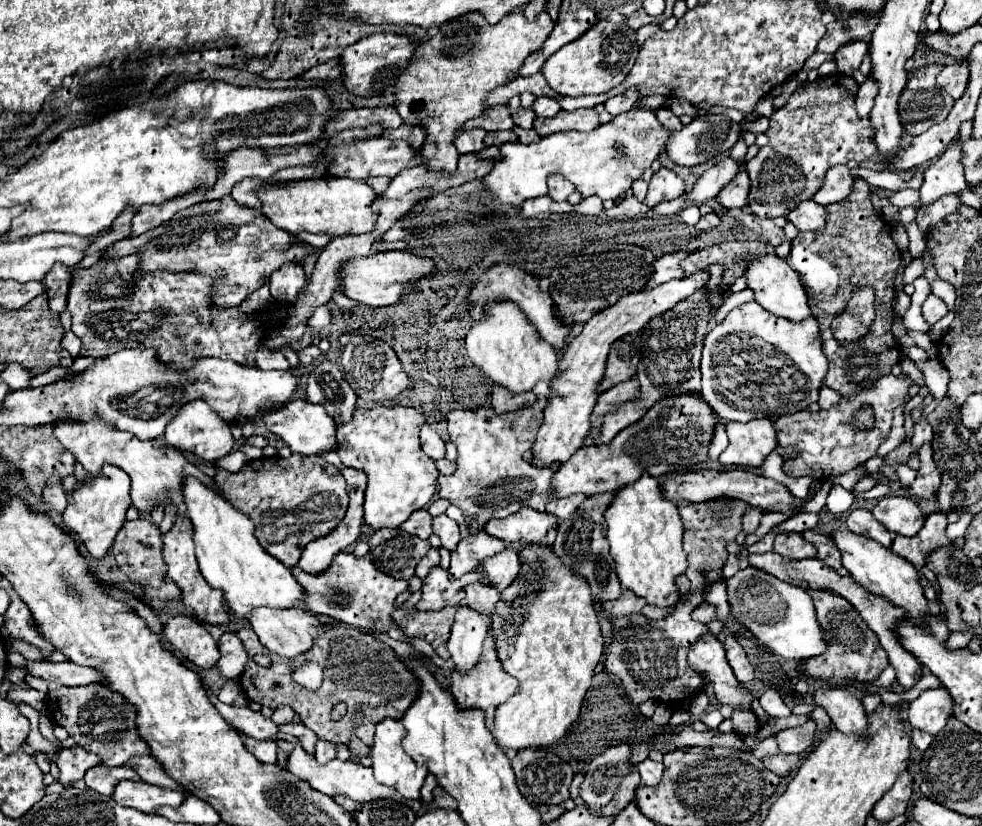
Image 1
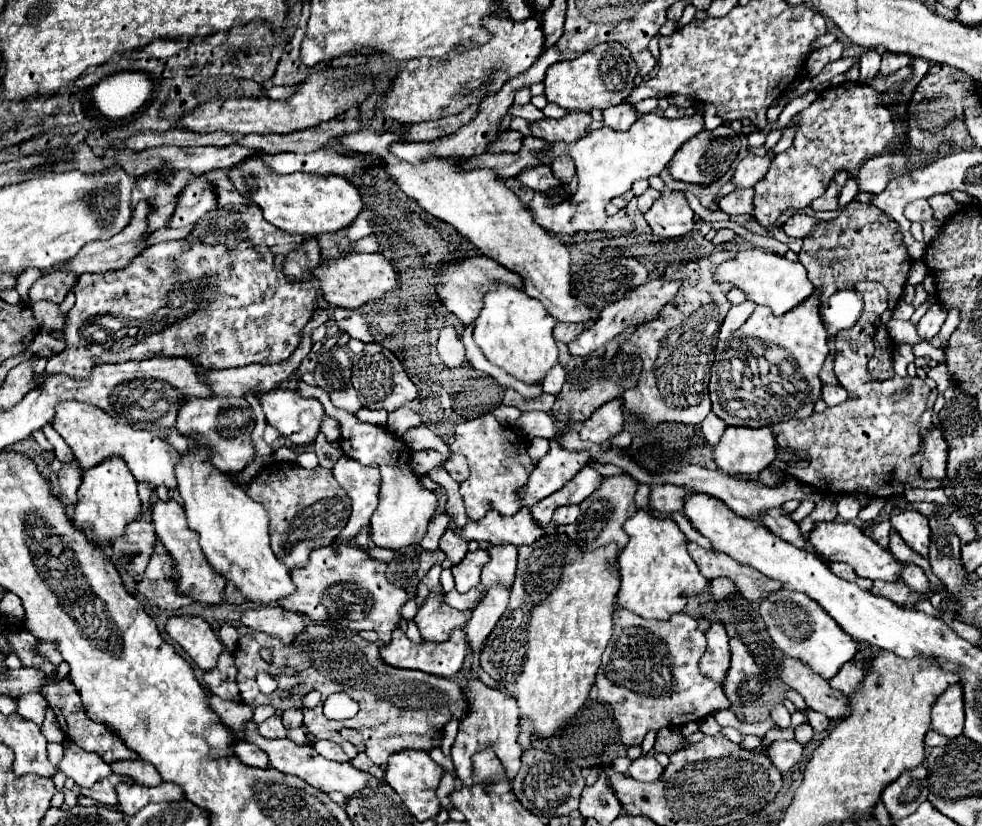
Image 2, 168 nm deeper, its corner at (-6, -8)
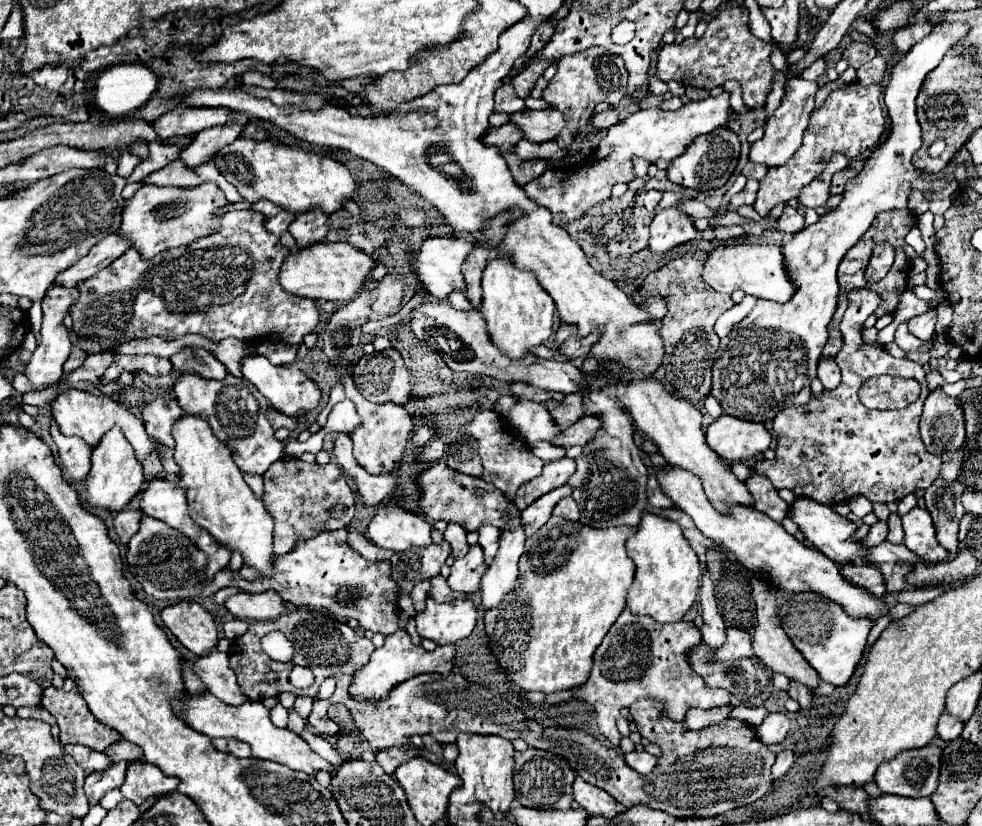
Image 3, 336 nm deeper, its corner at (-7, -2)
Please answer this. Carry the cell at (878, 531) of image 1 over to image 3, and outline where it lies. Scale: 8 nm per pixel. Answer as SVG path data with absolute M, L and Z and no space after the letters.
M877 521L877 523L869 529L869 533L863 537L863 545L865 545L867 549L877 547L879 543L883 543L883 541L885 541L885 537L887 537L887 523Z

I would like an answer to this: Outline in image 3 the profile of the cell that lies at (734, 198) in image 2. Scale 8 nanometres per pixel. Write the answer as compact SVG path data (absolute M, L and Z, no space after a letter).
M749 179L749 181L747 181L747 185L745 185L745 189L731 197L731 205L733 205L733 207L753 205L753 203L755 203L755 197L757 197L757 189L759 189L759 181Z

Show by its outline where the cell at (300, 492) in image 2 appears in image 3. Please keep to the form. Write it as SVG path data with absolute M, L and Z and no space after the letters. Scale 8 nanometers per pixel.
M285 457L269 467L263 481L263 503L275 521L275 555L289 553L299 539L309 539L321 531L337 531L341 527L349 527L349 523L353 521L355 495L345 481L343 469L337 463L319 465Z

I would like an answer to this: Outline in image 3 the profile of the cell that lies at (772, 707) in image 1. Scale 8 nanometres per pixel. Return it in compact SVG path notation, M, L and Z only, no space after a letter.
M771 713L759 727L757 735L765 745L779 745L785 741L789 731L789 719L783 713Z

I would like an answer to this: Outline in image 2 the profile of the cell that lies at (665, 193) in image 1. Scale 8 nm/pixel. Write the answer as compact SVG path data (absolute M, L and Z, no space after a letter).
M684 191L662 193L646 211L644 219L660 239L682 237L694 229L694 211L686 201Z

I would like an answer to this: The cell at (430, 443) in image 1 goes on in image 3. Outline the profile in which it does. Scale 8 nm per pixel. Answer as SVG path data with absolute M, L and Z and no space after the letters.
M431 441L429 445L425 445L423 449L421 449L421 453L419 453L419 457L421 457L421 461L425 461L425 463L435 463L435 461L439 461L441 457L443 457L443 451L445 449L445 443L443 441Z

